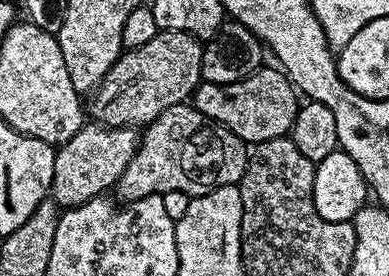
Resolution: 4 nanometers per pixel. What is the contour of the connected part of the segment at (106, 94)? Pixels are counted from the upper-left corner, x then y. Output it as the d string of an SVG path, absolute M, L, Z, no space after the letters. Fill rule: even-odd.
M159 30L156 36L152 36L152 40L148 40L148 44L144 44L135 50L126 50L116 60L116 64L112 64L112 68L104 76L104 80L98 85L97 90L93 91L88 98L88 114L90 114L95 123L100 126L128 126L131 128L142 128L147 124L154 122L168 108L173 106L181 106L193 95L195 88L202 81L202 47L203 39L193 38L188 32L172 32L171 30Z

